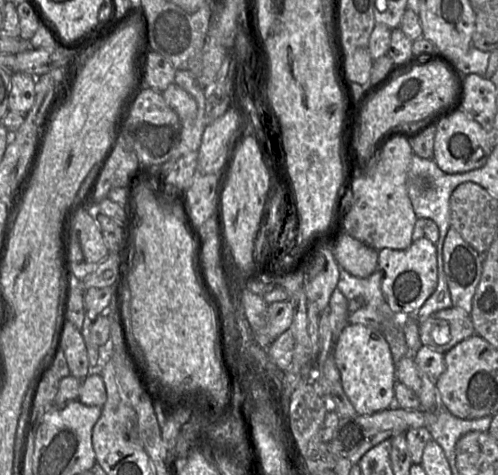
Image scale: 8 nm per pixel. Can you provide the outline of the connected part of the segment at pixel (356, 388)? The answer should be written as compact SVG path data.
M348 324L335 344L333 355L342 388L359 415L398 407L394 405L395 365L390 346L381 332L361 324Z

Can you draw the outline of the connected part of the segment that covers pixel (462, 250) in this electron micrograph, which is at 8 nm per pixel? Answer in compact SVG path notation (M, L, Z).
M450 226L443 245L444 273L452 305L471 312L472 299L480 282L482 258L461 235Z

